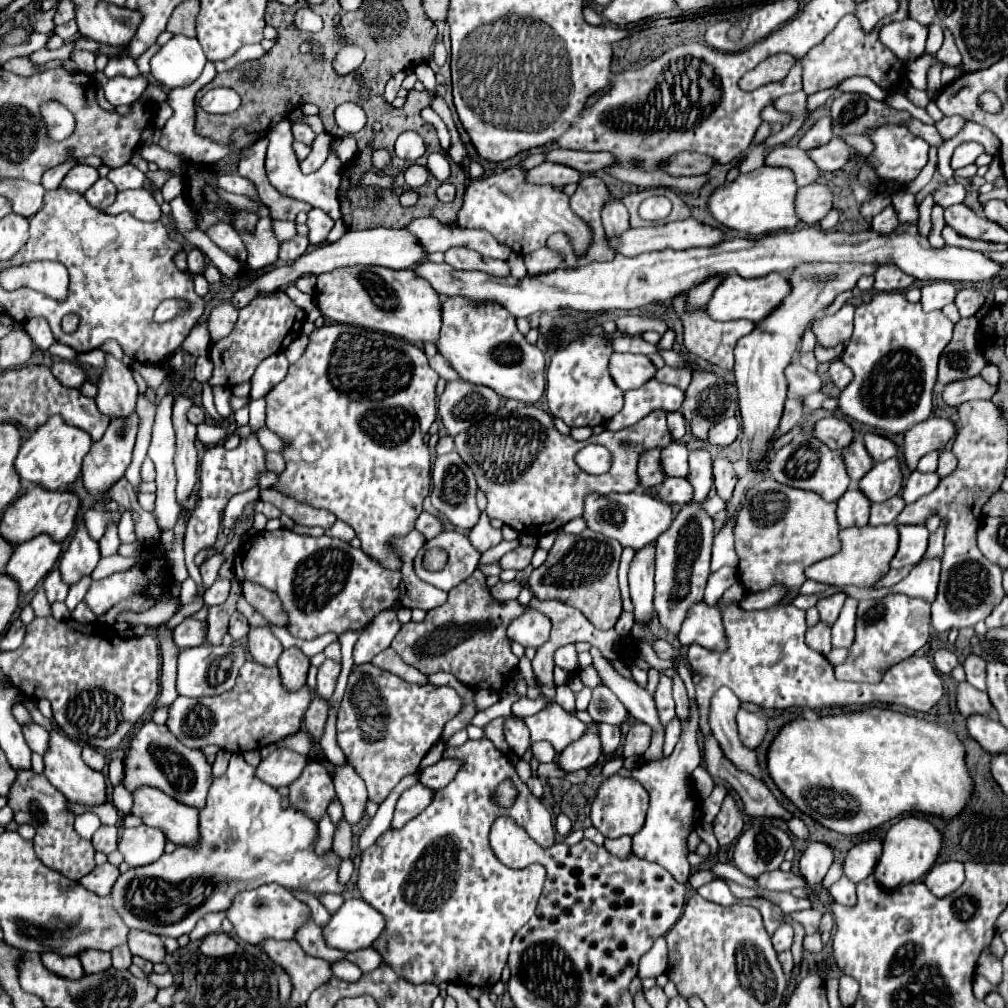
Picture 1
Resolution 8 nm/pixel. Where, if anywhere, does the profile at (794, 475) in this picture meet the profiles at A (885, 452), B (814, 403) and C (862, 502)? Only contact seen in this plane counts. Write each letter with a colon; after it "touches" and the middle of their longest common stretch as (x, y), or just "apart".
A: apart
B: apart
C: touches (844, 493)

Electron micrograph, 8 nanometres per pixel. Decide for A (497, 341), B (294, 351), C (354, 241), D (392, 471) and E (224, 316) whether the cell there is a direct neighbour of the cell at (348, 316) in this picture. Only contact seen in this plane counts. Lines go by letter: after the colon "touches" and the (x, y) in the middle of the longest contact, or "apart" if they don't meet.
A: touches (441, 321)
B: apart
C: touches (366, 265)
D: touches (378, 331)
E: apart

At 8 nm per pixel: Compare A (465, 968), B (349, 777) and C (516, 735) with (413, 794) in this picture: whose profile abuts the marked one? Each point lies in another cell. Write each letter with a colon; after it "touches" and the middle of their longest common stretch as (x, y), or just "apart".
A: touches (415, 815)
B: apart
C: apart

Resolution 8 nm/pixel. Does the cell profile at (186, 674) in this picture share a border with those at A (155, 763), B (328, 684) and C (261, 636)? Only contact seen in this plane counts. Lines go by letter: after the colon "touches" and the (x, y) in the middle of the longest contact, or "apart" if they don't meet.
A: apart
B: apart
C: touches (246, 650)

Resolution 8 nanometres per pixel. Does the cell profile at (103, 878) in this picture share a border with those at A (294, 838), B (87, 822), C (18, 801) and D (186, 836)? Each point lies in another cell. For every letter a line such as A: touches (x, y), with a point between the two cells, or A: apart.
A: touches (113, 885)
B: apart
C: touches (87, 873)
D: apart

